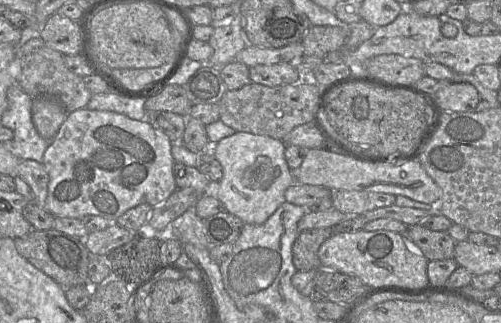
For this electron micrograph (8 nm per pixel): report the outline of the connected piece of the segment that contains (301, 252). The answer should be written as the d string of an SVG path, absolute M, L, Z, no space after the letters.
M317 228L300 231L292 247L292 259L298 271L321 268L317 252L321 244L332 235L332 228Z

